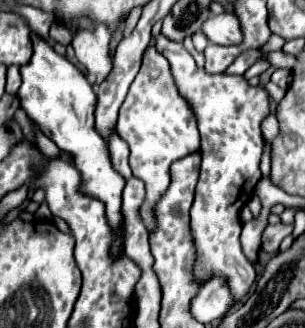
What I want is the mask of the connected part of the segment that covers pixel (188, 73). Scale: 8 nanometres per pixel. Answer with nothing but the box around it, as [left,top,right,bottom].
[156,34,270,304]

